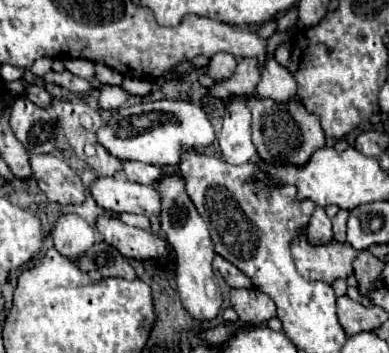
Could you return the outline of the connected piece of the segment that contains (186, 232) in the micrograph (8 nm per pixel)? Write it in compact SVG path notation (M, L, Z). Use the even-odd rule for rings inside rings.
M174 174L164 176L164 180L160 180L160 184L156 188L160 188L160 196L164 196L164 208L162 208L160 222L162 222L162 230L170 242L170 246L176 252L176 262L178 262L176 282L178 282L180 300L194 320L200 320L200 322L214 320L222 306L222 292L218 290L218 286L206 284L208 278L214 278L212 260L216 256L212 244L208 244L206 248L202 246L204 240L210 240L208 226L196 212L192 200L188 200L188 194L184 192L184 182L178 176L174 176ZM212 288L214 288L214 292L212 292Z

